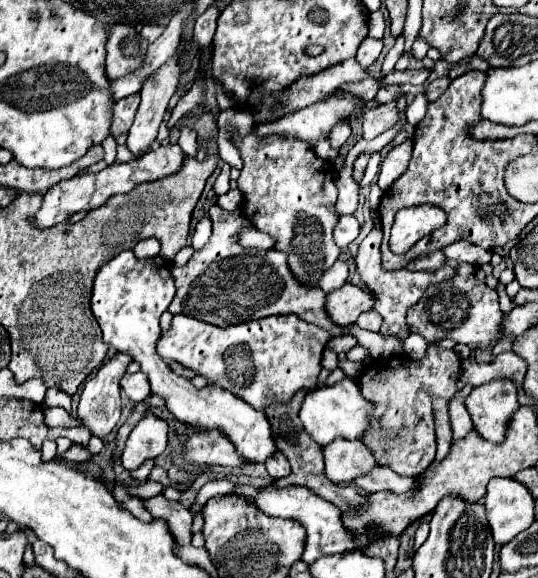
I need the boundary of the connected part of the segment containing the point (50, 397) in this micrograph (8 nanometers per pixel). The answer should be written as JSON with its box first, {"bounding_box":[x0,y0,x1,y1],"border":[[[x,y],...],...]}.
{"bounding_box":[42,388,72,412],"border":[[[48,388],[42,408],[47,408],[47,404],[54,404],[55,406],[62,406],[67,412],[71,411],[72,398],[65,392],[57,388]]]}

